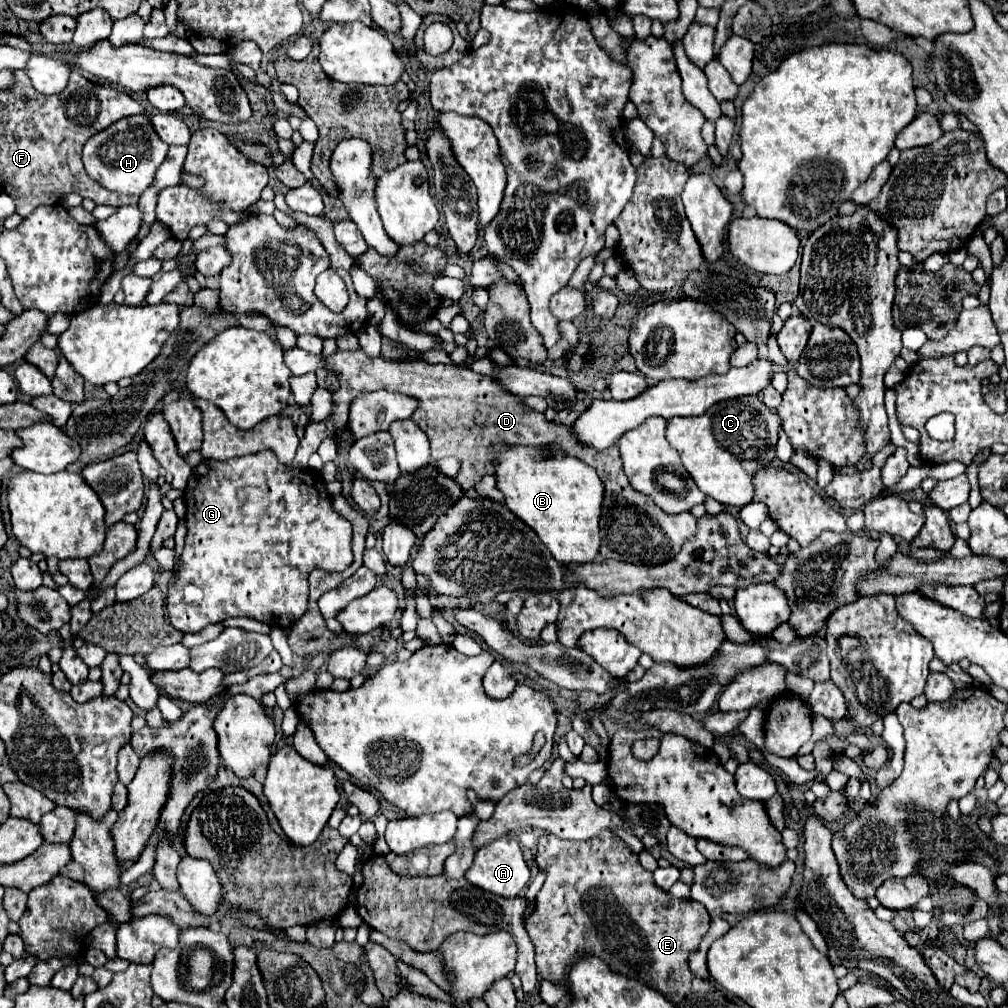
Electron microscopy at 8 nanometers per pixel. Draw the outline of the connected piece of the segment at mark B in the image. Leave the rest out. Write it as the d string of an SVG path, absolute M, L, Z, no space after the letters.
M511 446L499 454L495 480L497 488L505 494L507 508L535 530L559 564L577 566L597 558L601 542L599 520L605 492L603 482L591 466L561 452L551 454L549 458L543 446Z

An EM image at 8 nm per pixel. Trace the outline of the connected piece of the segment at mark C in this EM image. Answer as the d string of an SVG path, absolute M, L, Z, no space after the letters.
M743 396L719 402L695 418L671 418L665 438L679 452L699 490L725 506L741 508L753 498L751 476L755 470L775 460L779 426L777 412L769 410L757 396Z

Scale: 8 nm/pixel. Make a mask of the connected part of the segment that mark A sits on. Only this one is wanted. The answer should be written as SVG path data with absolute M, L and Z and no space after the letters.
M503 836L503 838L495 840L495 842L479 848L477 854L475 854L473 866L471 866L471 868L467 870L467 874L465 874L465 878L467 878L473 886L477 886L477 888L481 888L481 890L487 890L487 892L491 892L491 894L499 894L499 896L503 896L503 898L521 896L523 888L525 888L527 882L529 882L529 876L531 876L531 874L529 874L529 868L527 868L525 860L523 860L521 848L519 848L519 844L517 844L517 840L515 840L513 836Z

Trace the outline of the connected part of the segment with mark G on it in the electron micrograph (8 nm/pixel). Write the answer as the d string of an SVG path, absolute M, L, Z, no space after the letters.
M269 450L265 452L257 452L257 454L249 454L249 456L241 456L235 460L227 460L227 462L219 462L219 460L203 460L203 466L197 466L195 472L189 478L189 484L185 488L185 504L187 504L187 538L185 538L185 550L181 554L181 568L179 572L173 576L173 580L169 582L169 594L167 594L167 612L169 612L169 620L171 624L181 630L181 632L199 632L201 628L205 628L207 624L215 624L215 622L223 622L225 618L231 616L247 616L247 618L255 618L261 620L265 624L271 626L281 626L281 622L287 618L289 622L301 618L307 610L307 598L309 598L309 574L315 568L323 568L325 572L343 572L345 568L351 566L353 562L353 554L351 554L351 524L341 518L333 506L331 506L331 498L325 490L323 478L317 472L309 472L309 470L293 470L287 472L285 466L277 460L277 456Z

